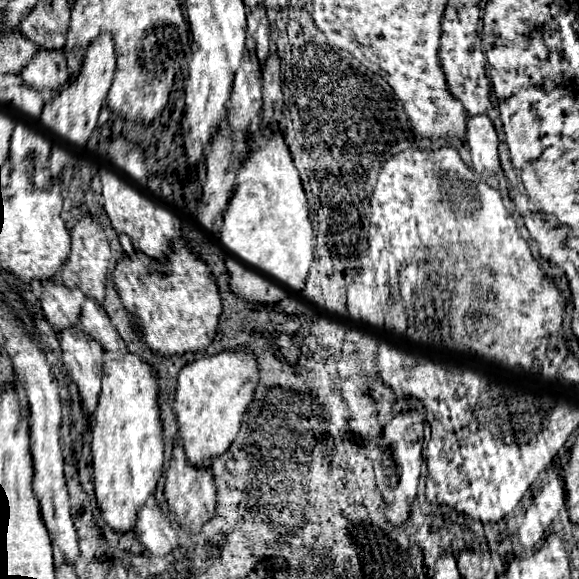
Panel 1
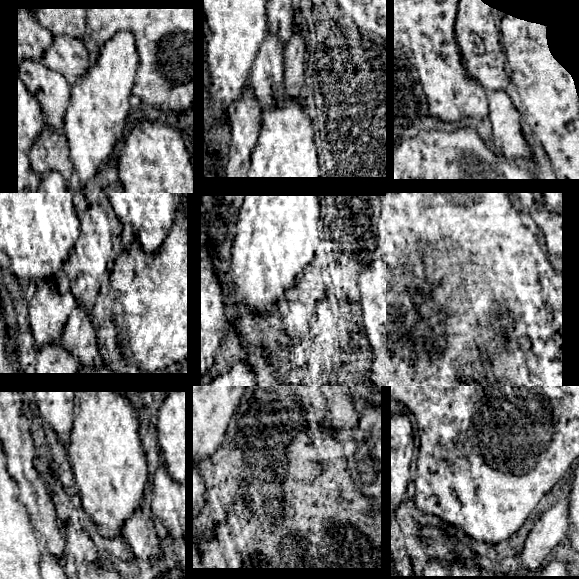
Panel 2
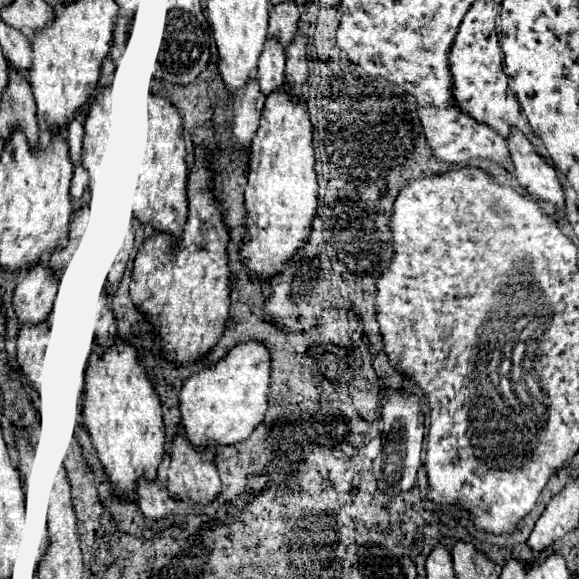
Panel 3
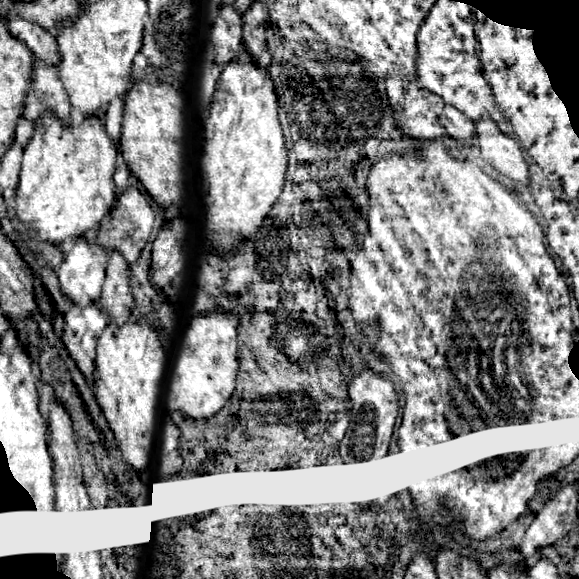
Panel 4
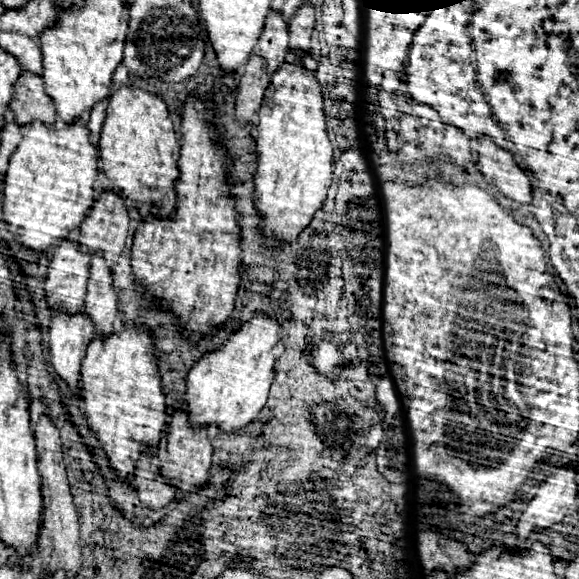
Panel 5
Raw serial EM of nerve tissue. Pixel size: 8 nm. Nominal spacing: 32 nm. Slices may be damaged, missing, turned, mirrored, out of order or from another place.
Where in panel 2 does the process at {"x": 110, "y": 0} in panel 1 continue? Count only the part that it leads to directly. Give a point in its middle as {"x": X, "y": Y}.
{"x": 174, "y": 49}

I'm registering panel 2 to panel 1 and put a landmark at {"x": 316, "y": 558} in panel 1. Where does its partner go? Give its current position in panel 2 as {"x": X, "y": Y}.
{"x": 293, "y": 551}

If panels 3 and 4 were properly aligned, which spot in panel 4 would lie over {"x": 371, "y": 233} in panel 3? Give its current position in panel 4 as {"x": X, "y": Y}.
{"x": 344, "y": 205}

